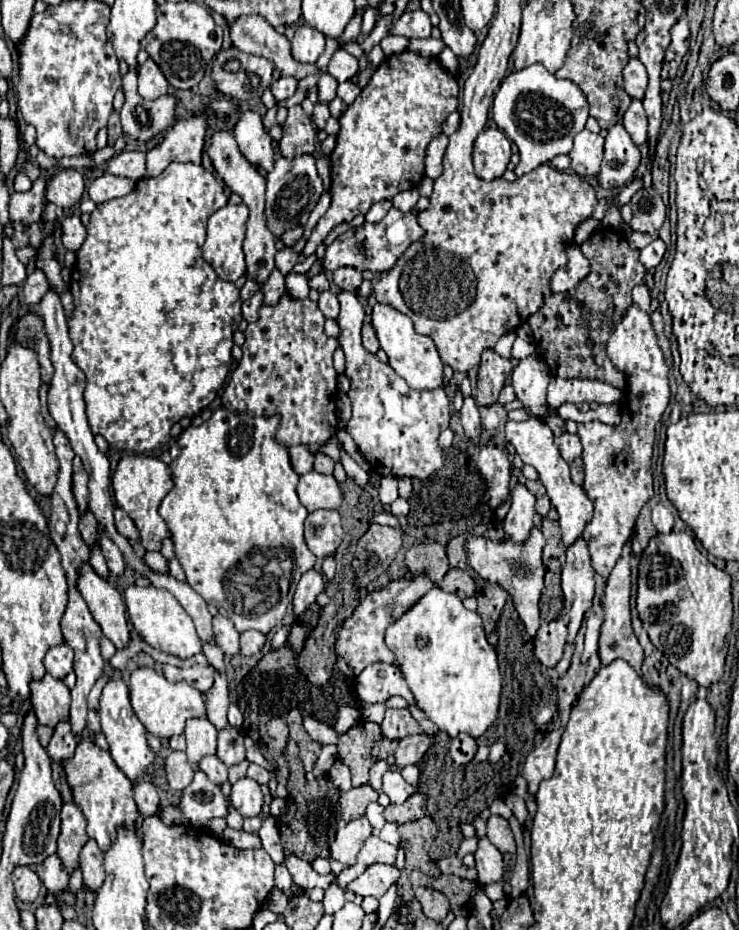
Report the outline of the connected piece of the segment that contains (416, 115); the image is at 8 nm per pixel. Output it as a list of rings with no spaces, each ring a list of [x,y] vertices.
[[[402,52],[384,58],[384,62],[378,66],[362,94],[346,108],[346,112],[340,116],[340,132],[334,152],[330,154],[330,172],[332,172],[332,186],[330,186],[330,208],[328,212],[318,220],[318,226],[314,228],[310,240],[306,242],[304,254],[310,256],[316,252],[316,246],[322,244],[326,234],[342,224],[350,222],[358,214],[366,214],[372,204],[382,200],[392,200],[398,192],[412,190],[420,184],[424,178],[424,152],[432,138],[436,138],[442,132],[442,124],[448,118],[448,114],[458,110],[458,84],[456,78],[446,72],[436,58],[418,56],[414,52]]]

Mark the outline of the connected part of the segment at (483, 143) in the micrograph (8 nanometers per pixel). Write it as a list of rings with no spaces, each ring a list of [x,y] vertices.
[[[486,128],[474,142],[474,174],[480,180],[500,178],[510,162],[510,140],[498,128]]]

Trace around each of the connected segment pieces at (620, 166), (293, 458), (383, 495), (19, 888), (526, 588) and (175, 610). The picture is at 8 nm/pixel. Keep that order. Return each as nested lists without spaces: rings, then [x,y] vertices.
[[[622,122],[614,124],[606,134],[604,160],[598,182],[606,190],[618,190],[628,184],[640,166],[640,150],[624,130]]]
[[[292,446],[288,450],[290,454],[290,462],[292,462],[292,468],[298,476],[302,474],[308,474],[312,470],[312,464],[314,464],[314,454],[308,450],[308,446]]]
[[[384,476],[380,478],[380,502],[382,504],[392,504],[398,498],[398,484],[394,476]]]
[[[18,866],[14,872],[12,872],[12,882],[14,882],[14,890],[16,890],[16,896],[22,900],[22,902],[34,902],[38,898],[38,892],[40,892],[40,878],[38,874],[28,868],[28,866]]]
[[[538,528],[532,530],[530,538],[524,544],[514,544],[504,540],[500,544],[485,544],[484,537],[472,536],[468,539],[468,562],[476,574],[480,574],[488,582],[500,584],[512,598],[514,606],[526,626],[528,636],[534,636],[540,628],[540,610],[538,600],[544,588],[544,566],[542,566],[542,548],[544,536]]]
[[[130,586],[124,592],[124,602],[126,602],[128,616],[130,616],[134,630],[140,634],[140,638],[144,642],[148,642],[156,650],[172,654],[180,660],[192,658],[194,654],[202,652],[202,642],[194,630],[192,618],[186,614],[186,610],[180,606],[180,602],[168,590],[154,588],[154,586],[146,586],[146,588]]]

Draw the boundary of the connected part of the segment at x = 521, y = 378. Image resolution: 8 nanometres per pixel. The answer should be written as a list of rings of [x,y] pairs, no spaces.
[[[530,354],[524,360],[520,360],[520,364],[512,372],[512,386],[518,400],[522,400],[524,408],[538,418],[550,414],[542,406],[546,404],[546,388],[550,380],[552,380],[550,368],[536,354]]]

